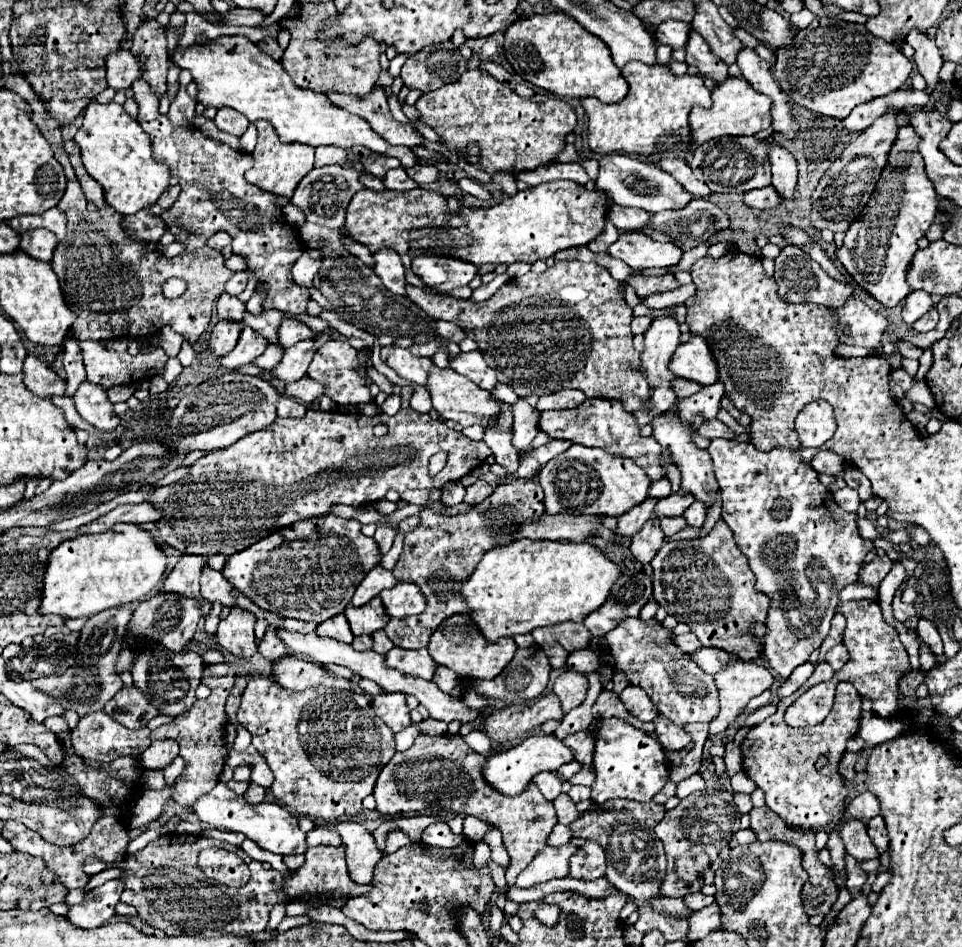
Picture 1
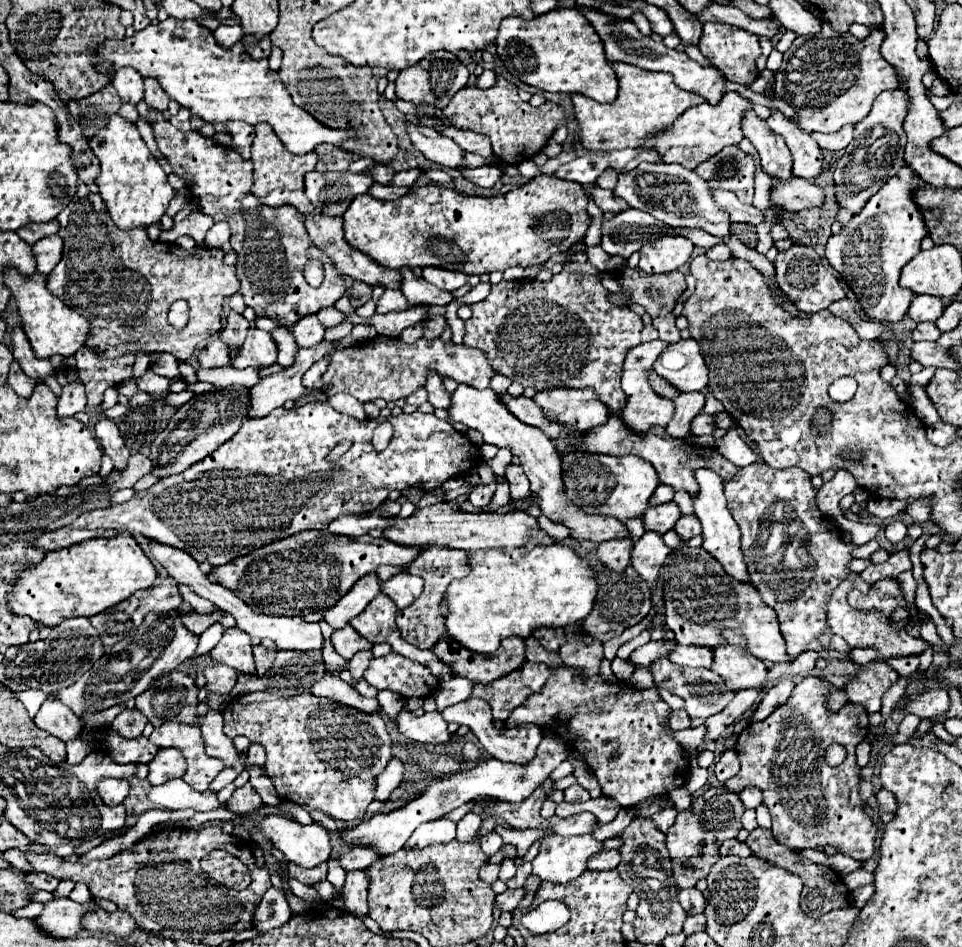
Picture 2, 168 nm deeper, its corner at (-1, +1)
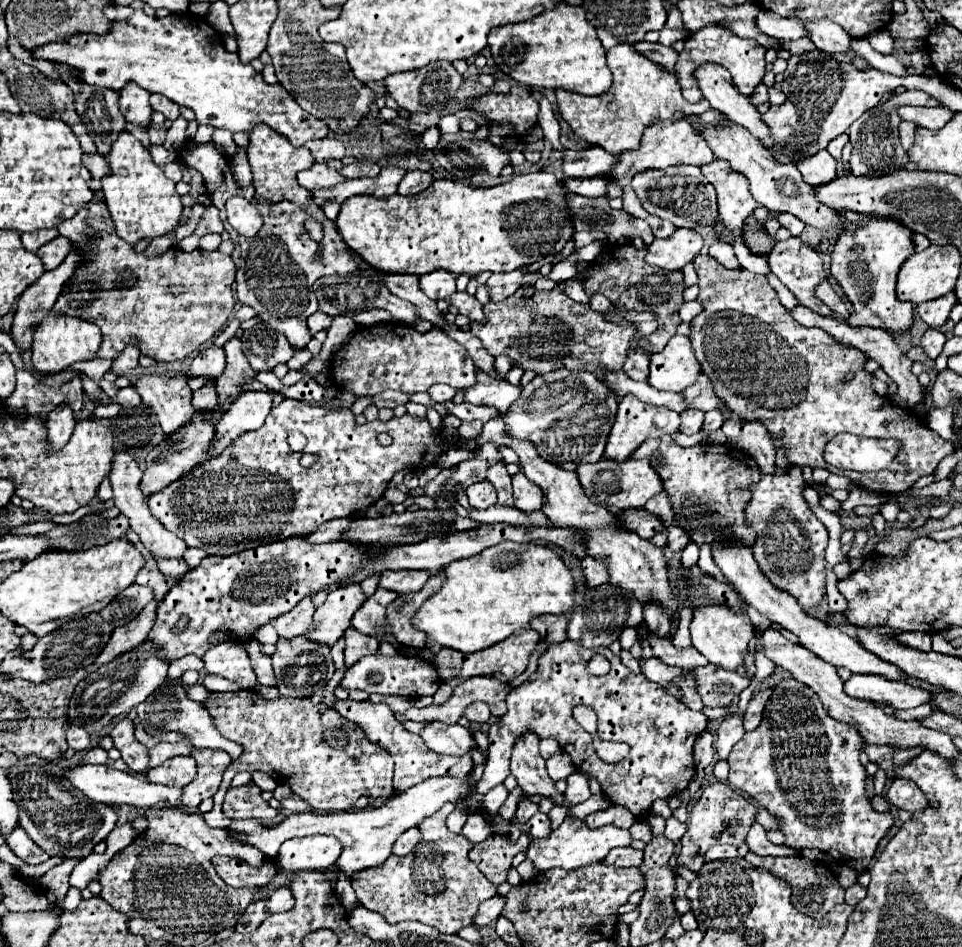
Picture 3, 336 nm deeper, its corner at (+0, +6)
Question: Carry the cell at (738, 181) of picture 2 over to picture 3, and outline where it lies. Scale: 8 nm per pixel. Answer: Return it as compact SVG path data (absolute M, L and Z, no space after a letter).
M711 161L705 165L703 175L713 183L717 191L719 215L717 215L717 239L723 243L733 243L737 237L743 235L745 219L757 207L755 199L749 193L747 179L735 171L725 161Z

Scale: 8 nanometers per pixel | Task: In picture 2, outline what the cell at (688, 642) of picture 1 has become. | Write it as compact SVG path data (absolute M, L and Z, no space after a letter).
M652 640L632 652L628 662L634 668L648 668L654 660L668 658L668 652L672 652L672 644L676 644L676 640Z

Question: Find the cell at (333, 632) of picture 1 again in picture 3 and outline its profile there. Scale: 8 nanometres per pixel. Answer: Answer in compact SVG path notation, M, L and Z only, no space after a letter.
M349 627L345 631L345 643L347 643L347 647L345 647L345 665L347 667L355 665L365 655L375 655L379 649L377 647L379 641L375 637L363 635L363 633L355 631L353 627Z

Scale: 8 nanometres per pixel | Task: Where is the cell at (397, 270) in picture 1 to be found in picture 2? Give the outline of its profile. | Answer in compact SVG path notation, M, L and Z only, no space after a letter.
M400 268L400 272L404 272L404 284L400 284L400 292L404 294L404 298L410 304L440 304L446 306L448 302L452 302L452 294L444 292L428 282L424 282L424 278L418 278L412 274L410 268Z

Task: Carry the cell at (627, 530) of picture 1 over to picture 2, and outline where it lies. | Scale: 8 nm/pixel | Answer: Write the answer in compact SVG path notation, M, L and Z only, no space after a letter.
M626 536L624 540L608 540L608 542L598 546L600 562L604 566L608 566L610 570L622 572L628 566L628 562L630 562L632 546L634 546L634 540L630 536Z

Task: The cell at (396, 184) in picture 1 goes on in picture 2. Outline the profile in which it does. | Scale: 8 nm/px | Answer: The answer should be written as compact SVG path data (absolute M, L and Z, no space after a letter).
M376 164L372 170L370 170L370 174L372 174L372 178L376 180L376 182L380 182L380 184L388 184L392 178L394 178L394 168L390 168L390 166L382 166L382 164Z

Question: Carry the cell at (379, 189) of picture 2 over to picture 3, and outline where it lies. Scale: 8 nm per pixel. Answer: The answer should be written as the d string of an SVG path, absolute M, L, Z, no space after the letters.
M409 171L401 183L399 183L399 195L417 195L421 191L425 191L431 183L435 181L433 173L425 173L425 171Z

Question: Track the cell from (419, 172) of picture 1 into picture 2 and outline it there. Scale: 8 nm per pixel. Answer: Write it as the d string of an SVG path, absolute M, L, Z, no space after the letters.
M422 168L402 170L402 172L398 172L398 174L396 174L396 178L392 180L392 186L406 186L406 188L410 188L410 186L420 178L420 174L424 174L424 170L422 170Z

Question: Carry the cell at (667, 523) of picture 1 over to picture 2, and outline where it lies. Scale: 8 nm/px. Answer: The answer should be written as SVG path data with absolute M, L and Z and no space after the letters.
M641 517L629 520L626 523L626 528L634 539L634 541L637 541L645 532Z

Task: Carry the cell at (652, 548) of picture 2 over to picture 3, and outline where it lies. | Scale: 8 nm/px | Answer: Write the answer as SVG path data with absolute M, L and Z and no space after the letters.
M659 603L645 605L645 625L657 637L671 639L671 621Z

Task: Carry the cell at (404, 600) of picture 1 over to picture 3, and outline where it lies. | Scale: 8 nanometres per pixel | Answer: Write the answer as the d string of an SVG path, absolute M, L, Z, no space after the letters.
M411 569L383 571L379 579L379 587L397 593L417 593L423 589L427 579L429 579L429 571L411 571Z

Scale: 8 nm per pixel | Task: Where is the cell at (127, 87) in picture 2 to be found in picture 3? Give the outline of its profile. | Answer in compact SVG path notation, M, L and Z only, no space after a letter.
M129 83L119 95L119 111L129 123L149 127L151 113L153 113L149 105L149 93L143 91L139 85Z

